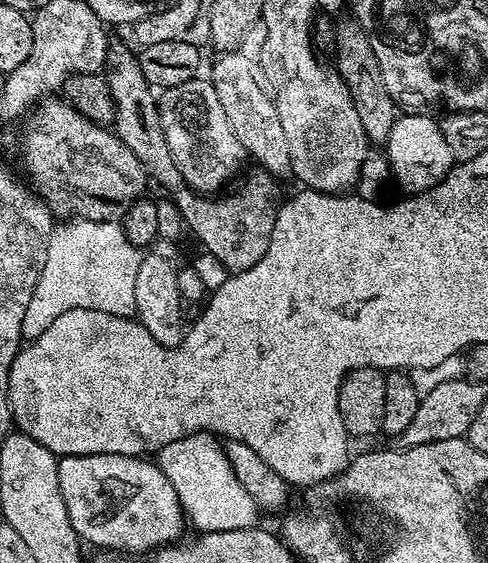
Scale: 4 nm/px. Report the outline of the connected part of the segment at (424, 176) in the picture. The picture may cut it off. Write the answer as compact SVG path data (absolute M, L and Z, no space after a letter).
M408 112L397 117L386 143L386 157L395 185L404 189L405 195L421 194L438 184L452 170L454 159L442 137L439 121L424 112Z

